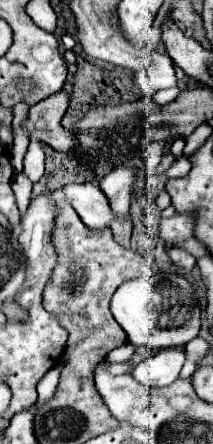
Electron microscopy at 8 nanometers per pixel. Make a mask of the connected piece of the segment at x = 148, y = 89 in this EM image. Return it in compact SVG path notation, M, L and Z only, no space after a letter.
M157 50L151 52L151 58L153 58L153 66L149 70L129 72L133 74L133 86L137 86L145 96L153 96L159 90L177 86L173 60L167 54L161 54Z

